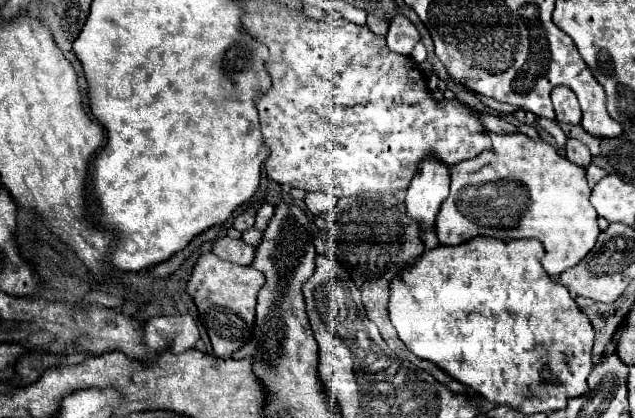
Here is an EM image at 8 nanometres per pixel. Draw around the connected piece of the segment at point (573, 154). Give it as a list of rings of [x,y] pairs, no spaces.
[[[567,137],[567,143],[565,143],[565,155],[567,155],[569,161],[573,161],[573,163],[579,165],[579,167],[591,165],[591,153],[589,153],[589,149],[587,149],[581,141],[577,141],[577,139]]]

